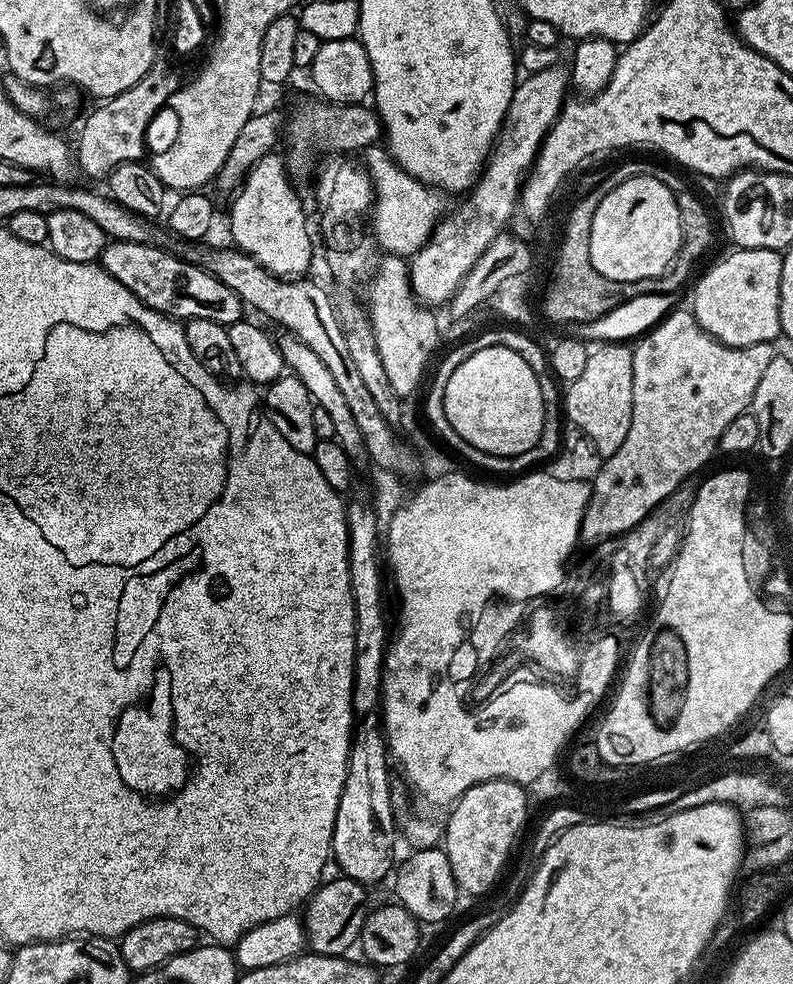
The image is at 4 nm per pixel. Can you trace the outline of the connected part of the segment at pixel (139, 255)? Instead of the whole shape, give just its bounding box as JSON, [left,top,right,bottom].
[98,240,246,326]

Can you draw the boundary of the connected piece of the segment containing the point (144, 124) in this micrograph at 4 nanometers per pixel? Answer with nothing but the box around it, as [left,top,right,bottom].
[74,63,182,178]

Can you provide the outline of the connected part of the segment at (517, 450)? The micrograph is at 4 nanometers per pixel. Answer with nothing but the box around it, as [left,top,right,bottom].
[444,346,544,456]

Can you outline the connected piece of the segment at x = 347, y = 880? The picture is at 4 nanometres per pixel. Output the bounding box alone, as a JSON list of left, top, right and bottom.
[302,875,370,956]

